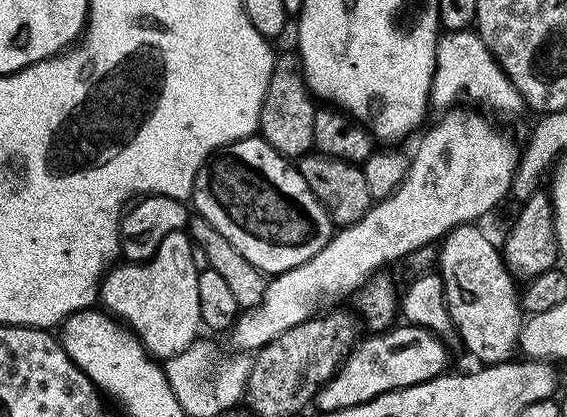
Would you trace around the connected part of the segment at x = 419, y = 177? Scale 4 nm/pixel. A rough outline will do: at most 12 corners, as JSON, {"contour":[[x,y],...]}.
{"contour":[[453,108],[405,179],[233,323],[256,352],[510,197],[516,146]]}

